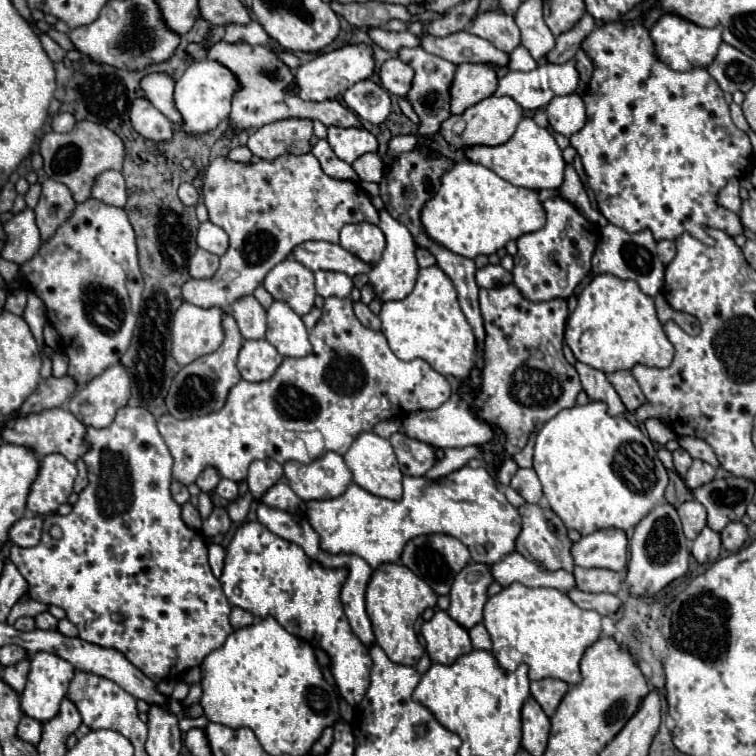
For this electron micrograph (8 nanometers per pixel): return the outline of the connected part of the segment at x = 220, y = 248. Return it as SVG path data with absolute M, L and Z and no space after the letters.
M203 222L199 226L199 234L197 234L197 246L211 252L211 254L217 254L217 256L223 256L229 248L229 242L227 242L227 234L223 228L215 226L213 222Z

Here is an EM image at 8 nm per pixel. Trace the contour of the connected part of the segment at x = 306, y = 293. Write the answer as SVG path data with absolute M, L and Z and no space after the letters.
M291 256L277 264L265 276L263 286L275 300L287 302L299 316L309 314L313 308L315 302L313 272Z

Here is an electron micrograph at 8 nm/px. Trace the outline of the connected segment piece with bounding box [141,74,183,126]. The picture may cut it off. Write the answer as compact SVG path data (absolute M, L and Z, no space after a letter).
M151 74L143 78L141 88L147 94L147 100L163 114L167 116L175 126L183 126L183 116L175 108L175 98L173 98L173 86L175 82L167 74Z

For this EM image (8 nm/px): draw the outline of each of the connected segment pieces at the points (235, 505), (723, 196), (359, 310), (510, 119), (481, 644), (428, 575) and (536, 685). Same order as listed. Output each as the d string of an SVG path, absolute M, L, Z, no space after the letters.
M247 492L247 494L243 494L239 500L231 502L231 504L227 506L227 514L229 514L229 518L231 518L233 522L245 522L251 502L253 502L253 498L251 498L251 494L249 494L249 492Z
M737 178L729 180L729 184L717 194L717 202L719 202L719 206L723 206L731 212L739 212L741 198L739 198L739 180Z
M353 302L353 310L355 310L357 320L359 320L363 326L367 326L367 328L371 328L371 330L379 330L379 328L381 328L381 320L379 320L363 302Z
M489 96L489 98L481 100L481 102L477 102L475 106L467 108L459 118L465 122L465 132L461 136L453 134L453 126L457 122L457 116L451 116L449 120L445 120L441 124L441 130L439 130L439 134L445 138L445 142L449 144L449 148L453 152L465 150L465 148L471 148L471 146L501 146L501 144L505 144L515 134L515 128L521 122L523 112L507 96L503 96L503 98Z
M477 624L469 630L469 638L471 638L471 644L475 650L491 650L491 638L489 638L489 632L483 624Z
M429 534L429 536L417 536L413 540L407 542L403 554L401 554L401 562L413 570L419 578L423 578L439 596L449 594L451 584L455 580L455 576L469 564L471 556L467 546L463 546L463 542L459 542L453 536L447 534Z
M553 678L531 682L531 696L539 702L539 706L543 708L543 712L547 716L553 716L553 712L557 710L559 702L567 690L569 690L569 684L565 684L561 680L553 680Z

